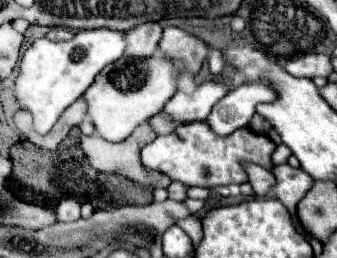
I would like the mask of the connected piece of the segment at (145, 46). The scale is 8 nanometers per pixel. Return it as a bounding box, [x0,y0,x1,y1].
[127,22,161,58]

